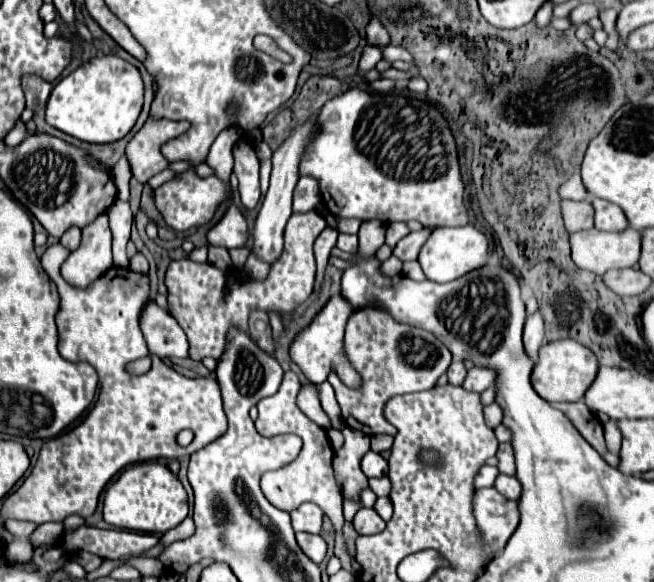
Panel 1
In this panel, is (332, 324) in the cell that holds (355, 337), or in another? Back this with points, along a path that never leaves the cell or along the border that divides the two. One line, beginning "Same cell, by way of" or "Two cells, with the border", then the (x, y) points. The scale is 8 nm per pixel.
Two cells, with the border (327, 381), (329, 374), (336, 372), (340, 380), (351, 389), (360, 389), (363, 384), (360, 373), (348, 360), (344, 344), (345, 327), (353, 311)

